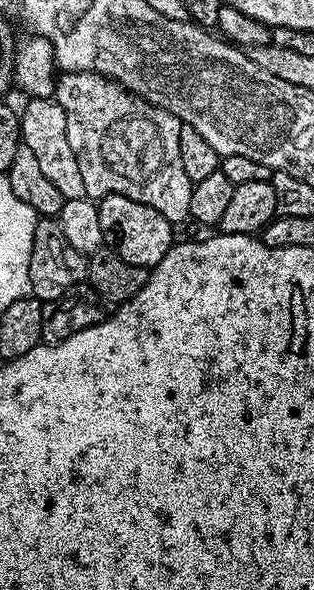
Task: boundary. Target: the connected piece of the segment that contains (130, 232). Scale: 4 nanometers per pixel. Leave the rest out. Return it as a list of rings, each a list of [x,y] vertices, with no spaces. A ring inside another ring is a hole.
[[[116,193],[104,195],[97,203],[97,208],[99,209],[99,225],[103,225],[104,246],[119,253],[119,257],[123,257],[123,261],[131,265],[146,269],[156,267],[159,261],[163,261],[163,257],[175,242],[174,224],[169,223],[167,217],[163,217],[163,213],[131,197]]]

